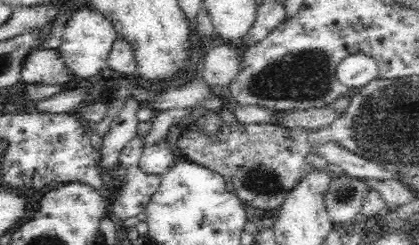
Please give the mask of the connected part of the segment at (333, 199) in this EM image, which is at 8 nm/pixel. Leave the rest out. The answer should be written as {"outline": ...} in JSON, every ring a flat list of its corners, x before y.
{"outline":[[339,175,333,179,325,195,325,205,336,228,354,221,371,189,363,178]]}

